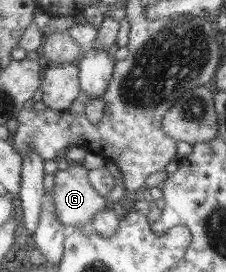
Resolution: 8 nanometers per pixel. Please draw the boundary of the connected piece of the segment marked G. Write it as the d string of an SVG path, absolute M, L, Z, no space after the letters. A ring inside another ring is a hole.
M72 163L65 170L58 170L55 173L52 198L54 214L65 227L71 229L73 227L91 227L94 218L109 204L109 201L89 182L89 171L82 163Z

